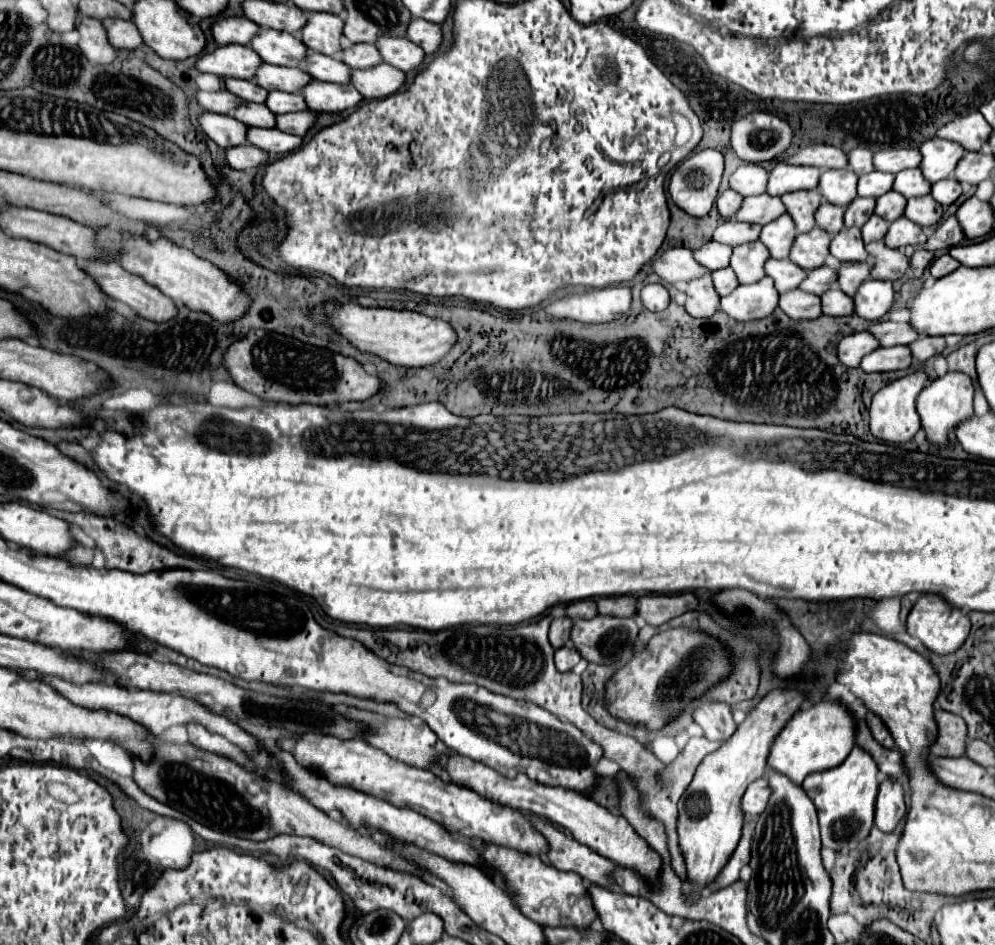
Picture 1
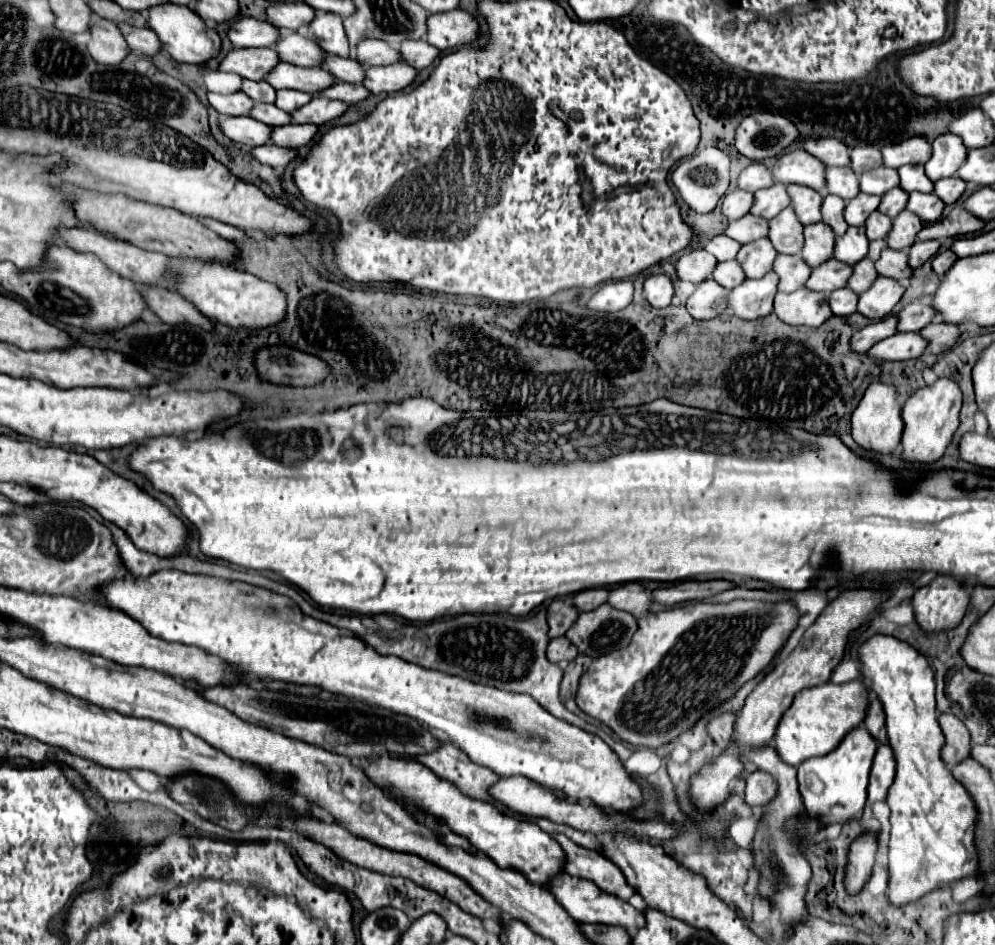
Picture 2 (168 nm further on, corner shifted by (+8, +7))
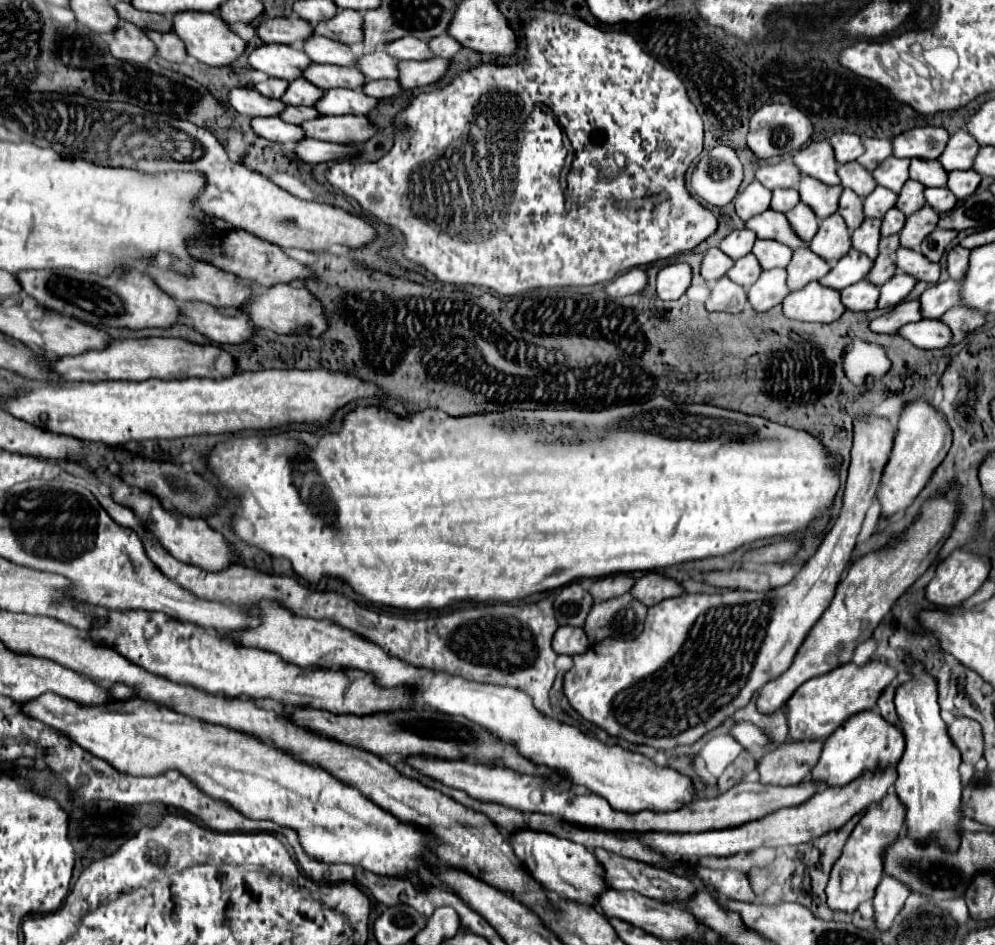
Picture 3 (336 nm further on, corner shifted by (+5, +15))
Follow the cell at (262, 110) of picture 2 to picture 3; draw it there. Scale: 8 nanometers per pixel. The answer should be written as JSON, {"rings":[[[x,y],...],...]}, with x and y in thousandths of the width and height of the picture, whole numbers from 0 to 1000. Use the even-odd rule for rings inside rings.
{"rings":[[[301,111],[301,113],[286,113],[280,124],[282,124],[284,128],[288,128],[288,130],[303,132],[303,130],[309,128],[309,126],[321,124],[321,120],[319,120],[317,113],[305,113],[305,111]]]}

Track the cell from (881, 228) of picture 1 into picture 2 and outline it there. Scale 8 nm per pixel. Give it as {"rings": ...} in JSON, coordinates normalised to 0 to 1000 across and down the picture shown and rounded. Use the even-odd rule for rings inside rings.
{"rings":[[[878,223],[874,230],[872,230],[872,234],[870,234],[870,251],[874,253],[874,255],[878,255],[878,253],[888,253],[890,249],[892,249],[892,244],[894,244],[894,238],[896,238],[896,232],[892,230],[892,228],[888,228],[888,225],[884,225],[884,223]]]}

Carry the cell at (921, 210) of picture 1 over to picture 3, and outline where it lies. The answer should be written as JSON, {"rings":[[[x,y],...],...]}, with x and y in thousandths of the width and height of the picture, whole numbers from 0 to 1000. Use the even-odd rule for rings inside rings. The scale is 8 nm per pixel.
{"rings":[[[940,198],[940,200],[930,200],[930,213],[936,217],[942,225],[952,225],[960,219],[962,211],[952,198]]]}

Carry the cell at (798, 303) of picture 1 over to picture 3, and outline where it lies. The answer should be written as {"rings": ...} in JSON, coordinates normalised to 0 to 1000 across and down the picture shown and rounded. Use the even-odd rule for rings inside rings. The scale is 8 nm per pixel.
{"rings":[[[821,297],[809,302],[803,308],[795,308],[785,323],[789,335],[801,340],[821,340],[821,342],[835,342],[843,338],[849,329],[843,316],[843,308],[831,306]]]}

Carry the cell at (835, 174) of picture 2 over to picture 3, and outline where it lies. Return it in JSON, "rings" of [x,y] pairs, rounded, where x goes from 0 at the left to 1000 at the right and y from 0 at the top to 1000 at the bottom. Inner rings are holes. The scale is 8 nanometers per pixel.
{"rings":[[[861,170],[843,175],[841,185],[845,187],[845,196],[857,200],[863,208],[871,208],[881,198],[875,183],[871,179],[867,179]]]}

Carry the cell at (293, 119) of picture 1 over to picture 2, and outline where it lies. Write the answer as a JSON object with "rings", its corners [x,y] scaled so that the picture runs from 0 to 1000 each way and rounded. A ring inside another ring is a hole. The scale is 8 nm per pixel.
{"rings":[[[316,103],[310,111],[297,115],[293,120],[293,124],[295,124],[295,130],[318,130],[318,132],[324,132],[324,130],[332,130],[332,128],[340,126],[342,122],[348,120],[348,115],[350,115],[350,109]]]}

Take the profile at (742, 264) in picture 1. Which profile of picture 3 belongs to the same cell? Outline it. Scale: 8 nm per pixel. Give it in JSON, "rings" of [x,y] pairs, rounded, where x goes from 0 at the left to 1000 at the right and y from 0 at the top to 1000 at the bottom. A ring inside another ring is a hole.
{"rings":[[[761,253],[757,259],[757,270],[761,272],[765,285],[777,285],[777,283],[789,283],[795,276],[793,261],[777,255],[777,253]]]}

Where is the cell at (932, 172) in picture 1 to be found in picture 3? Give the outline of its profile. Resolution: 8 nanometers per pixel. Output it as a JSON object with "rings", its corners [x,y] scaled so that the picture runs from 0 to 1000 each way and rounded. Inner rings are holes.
{"rings":[[[964,137],[954,145],[950,160],[944,164],[944,172],[948,175],[950,181],[976,179],[982,160],[984,151],[970,137]]]}

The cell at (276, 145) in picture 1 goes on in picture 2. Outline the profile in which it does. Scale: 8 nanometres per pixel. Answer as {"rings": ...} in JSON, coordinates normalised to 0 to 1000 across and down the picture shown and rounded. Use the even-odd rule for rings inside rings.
{"rings":[[[308,130],[308,132],[283,132],[283,134],[275,134],[273,141],[273,151],[281,153],[281,156],[308,156],[314,151],[316,143],[320,141],[320,132]]]}

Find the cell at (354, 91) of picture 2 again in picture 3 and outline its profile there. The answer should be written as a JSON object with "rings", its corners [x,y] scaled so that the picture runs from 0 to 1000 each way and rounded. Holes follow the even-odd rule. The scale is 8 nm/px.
{"rings":[[[369,86],[363,96],[371,103],[377,103],[377,105],[385,105],[385,103],[395,103],[403,96],[401,88],[399,86]]]}

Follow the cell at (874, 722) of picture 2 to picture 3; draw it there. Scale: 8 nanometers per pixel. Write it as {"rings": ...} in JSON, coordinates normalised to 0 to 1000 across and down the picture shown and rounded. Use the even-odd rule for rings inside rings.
{"rings":[[[899,721],[885,733],[885,738],[883,738],[883,742],[881,742],[881,752],[883,752],[883,757],[889,761],[889,763],[893,763],[893,765],[897,765],[897,767],[902,767],[902,759],[899,759],[899,746],[897,746],[897,735],[899,735]]]}

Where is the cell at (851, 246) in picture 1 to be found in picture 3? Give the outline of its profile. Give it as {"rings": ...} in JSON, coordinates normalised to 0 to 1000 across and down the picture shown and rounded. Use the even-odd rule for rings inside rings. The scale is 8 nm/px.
{"rings":[[[869,232],[855,249],[857,263],[869,268],[873,274],[881,272],[881,257],[883,257],[883,238],[885,232]]]}

